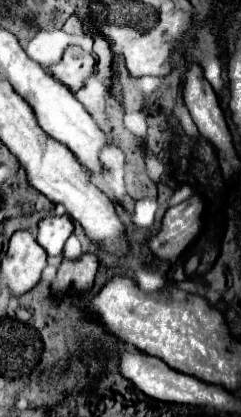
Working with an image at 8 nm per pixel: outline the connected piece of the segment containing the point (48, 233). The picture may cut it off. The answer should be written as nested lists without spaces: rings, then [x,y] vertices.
[[[46,216],[38,224],[38,244],[46,250],[48,256],[60,256],[64,242],[74,232],[74,224],[70,216]]]

